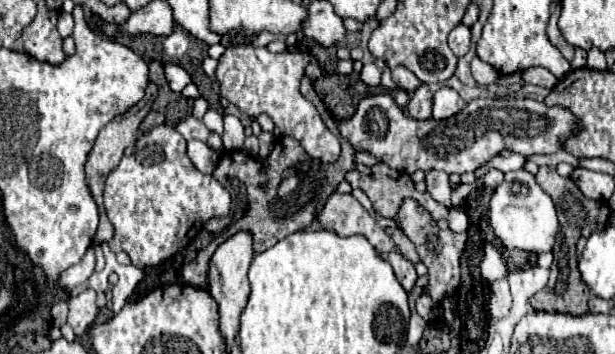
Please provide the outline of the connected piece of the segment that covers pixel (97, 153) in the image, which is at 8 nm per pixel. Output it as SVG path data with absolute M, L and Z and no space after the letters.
M150 84L150 86L148 86L148 92L146 92L146 104L136 113L132 113L132 108L130 108L124 114L115 117L112 122L108 122L108 124L100 130L100 134L98 134L98 138L96 138L96 144L94 144L92 152L88 154L88 160L86 160L86 184L88 184L90 192L92 192L92 198L94 198L96 204L98 204L98 210L100 210L100 226L98 226L98 230L96 230L96 236L94 236L96 242L108 242L108 240L114 236L114 228L112 228L112 224L110 224L106 212L104 212L104 204L102 204L104 180L106 180L106 176L120 164L120 158L122 158L124 150L136 142L138 126L140 126L140 122L144 120L146 114L151 110L152 102L154 102L154 98L156 98L154 90L156 90L156 86Z

